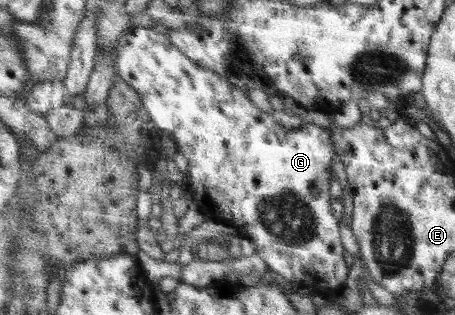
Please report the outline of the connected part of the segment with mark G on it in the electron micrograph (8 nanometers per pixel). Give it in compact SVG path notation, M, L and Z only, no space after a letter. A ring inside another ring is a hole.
M135 26L122 37L118 44L119 57L117 59L118 74L121 79L126 81L128 85L136 88L143 96L143 101L146 107L151 111L151 117L155 124L163 131L169 134L175 141L178 152L189 159L189 174L188 181L192 182L195 192L195 204L200 209L208 220L222 223L226 226L231 226L234 229L241 231L241 235L248 238L256 246L256 253L259 253L262 260L267 264L272 275L283 281L284 284L298 282L302 286L314 286L318 290L325 292L328 290L342 289L348 276L348 266L344 262L344 248L340 244L340 236L338 236L338 220L332 216L330 210L330 176L332 176L332 156L336 154L334 141L332 141L331 130L325 127L320 127L311 122L306 122L296 129L286 128L274 120L268 113L262 110L256 110L256 106L248 100L248 96L236 88L230 86L228 80L224 80L226 76L214 72L210 68L206 68L198 64L195 59L184 54L180 47L176 46L169 37L168 32L160 33L158 30L153 30L148 27Z

